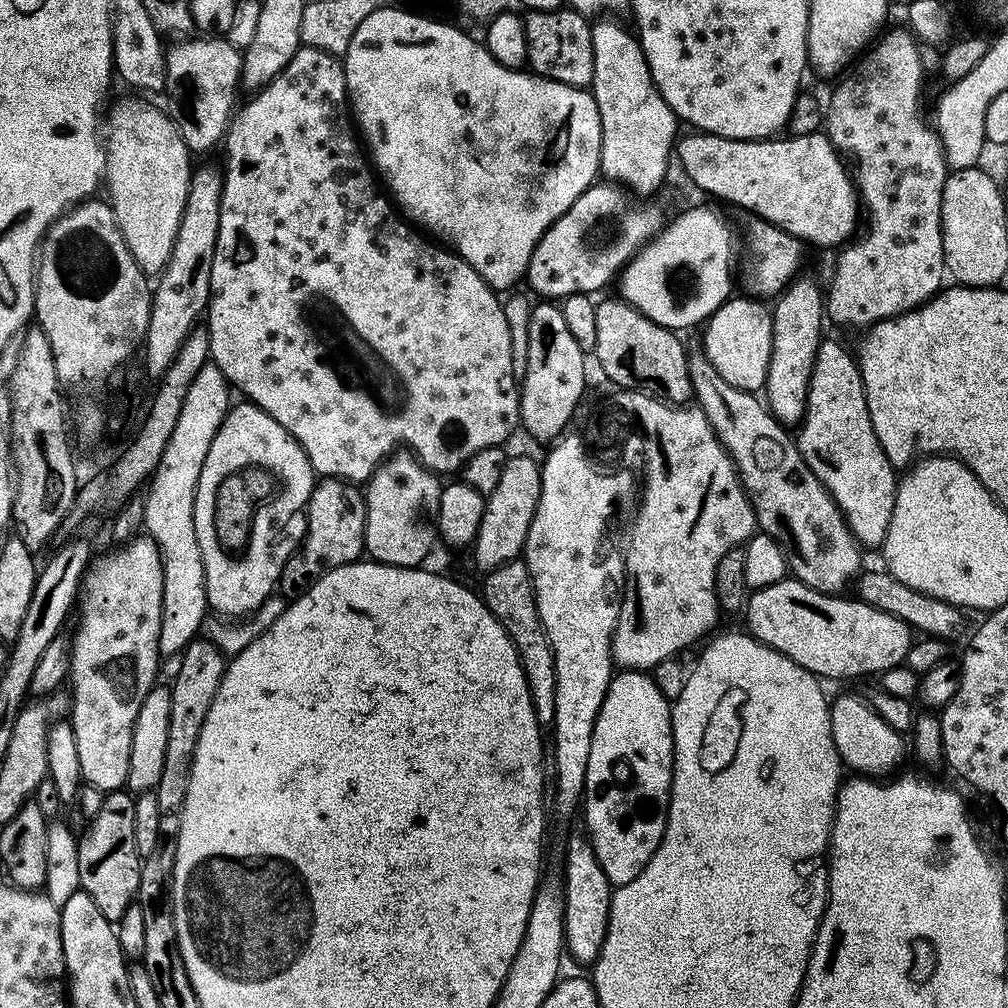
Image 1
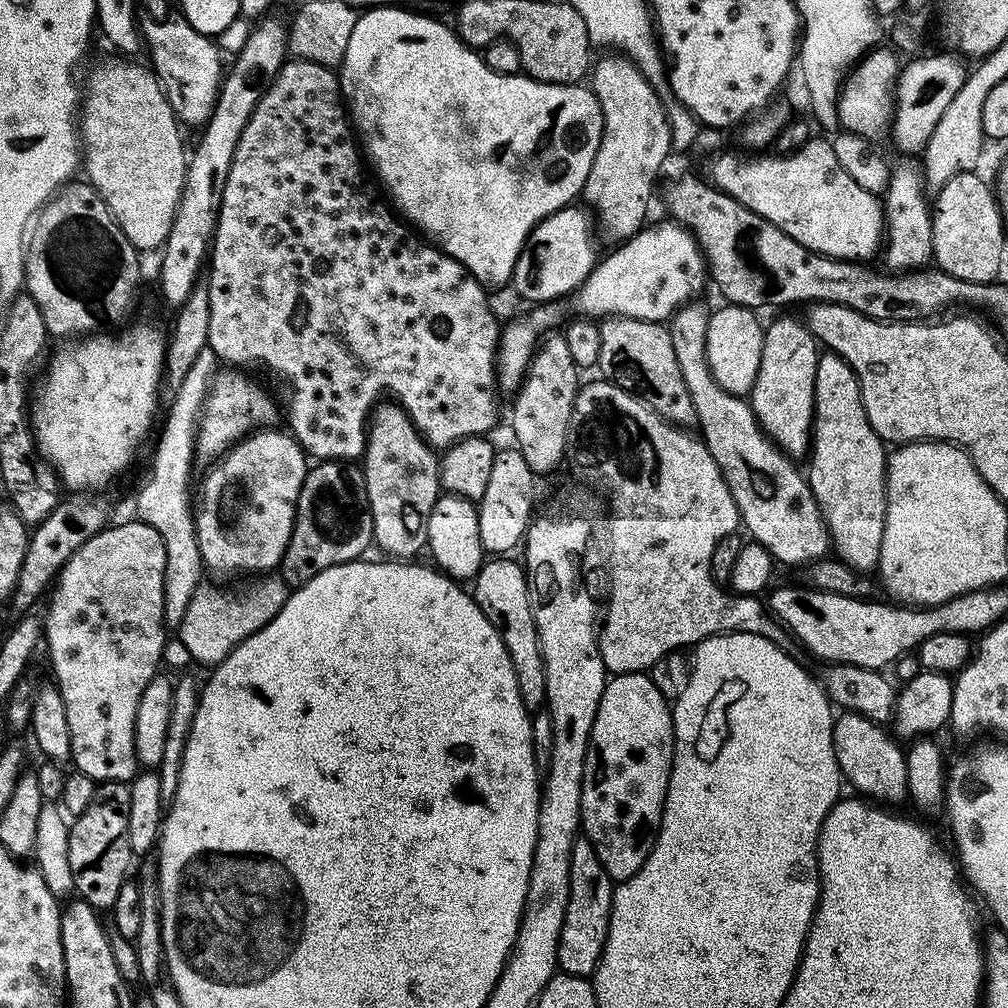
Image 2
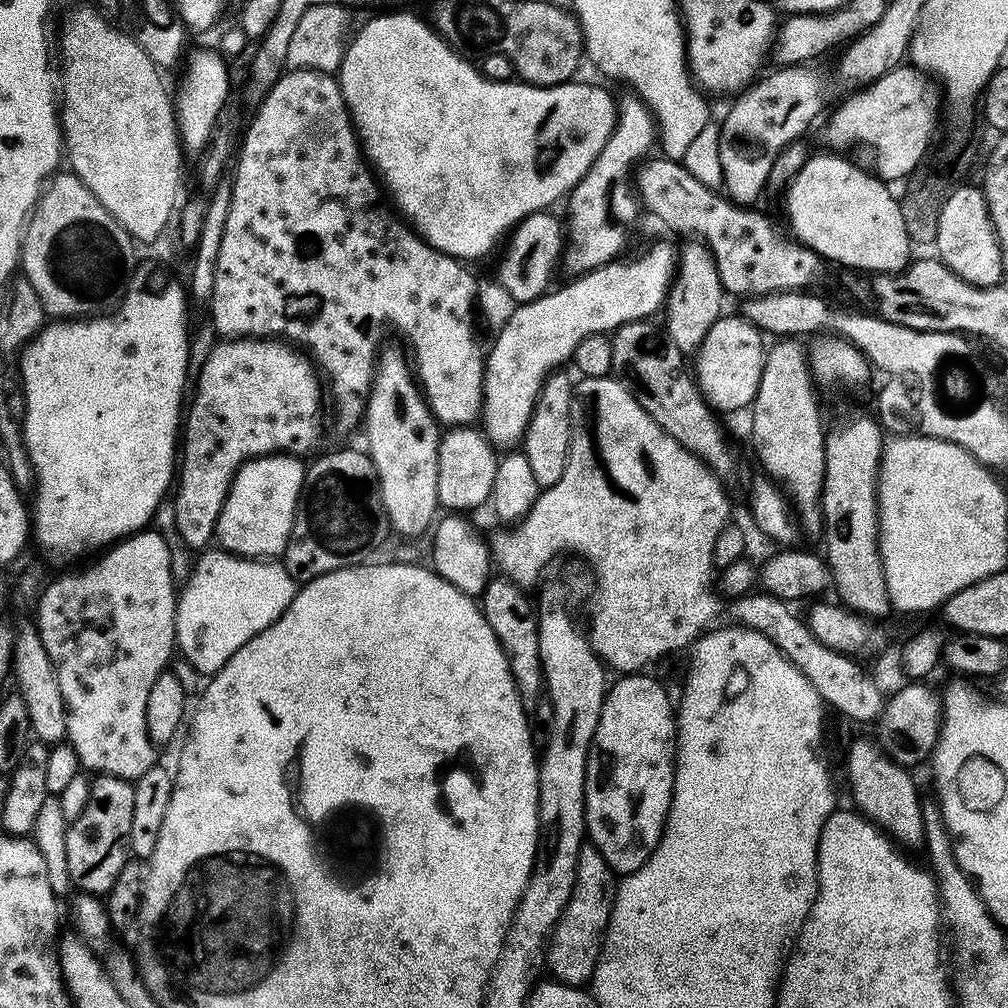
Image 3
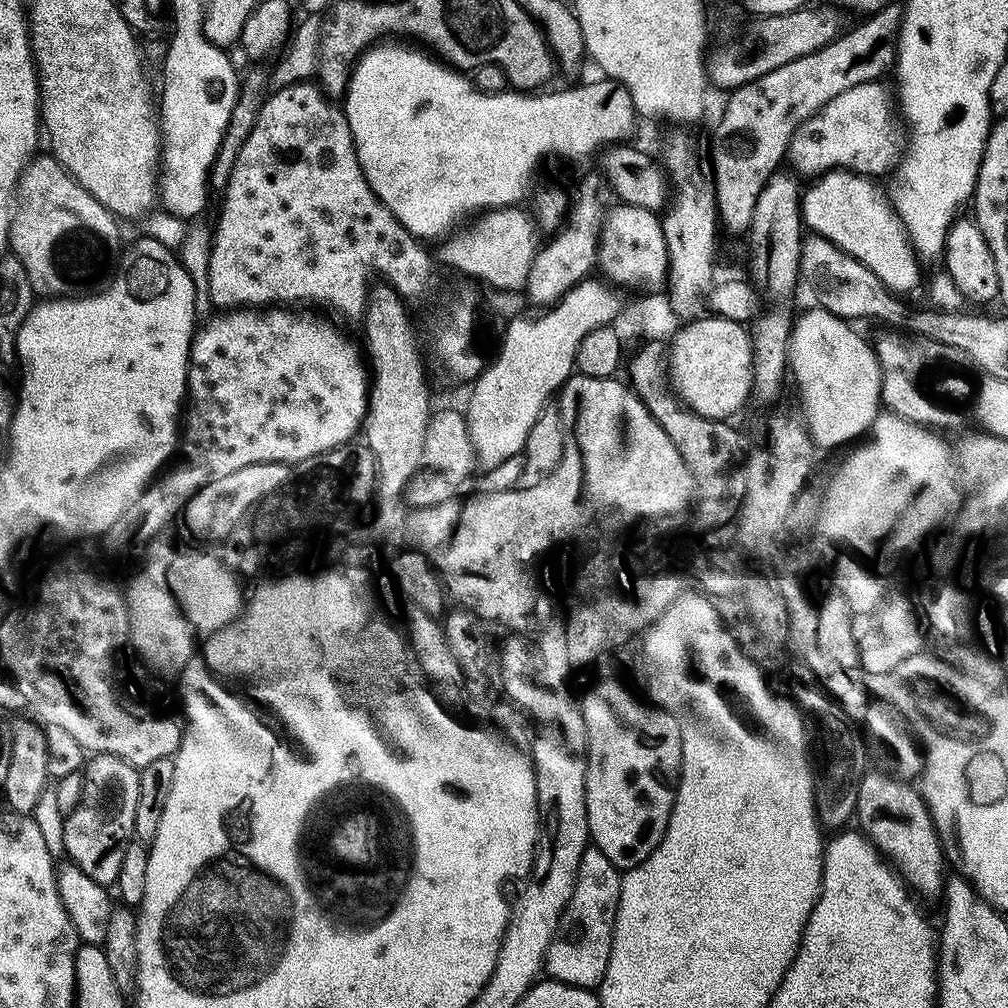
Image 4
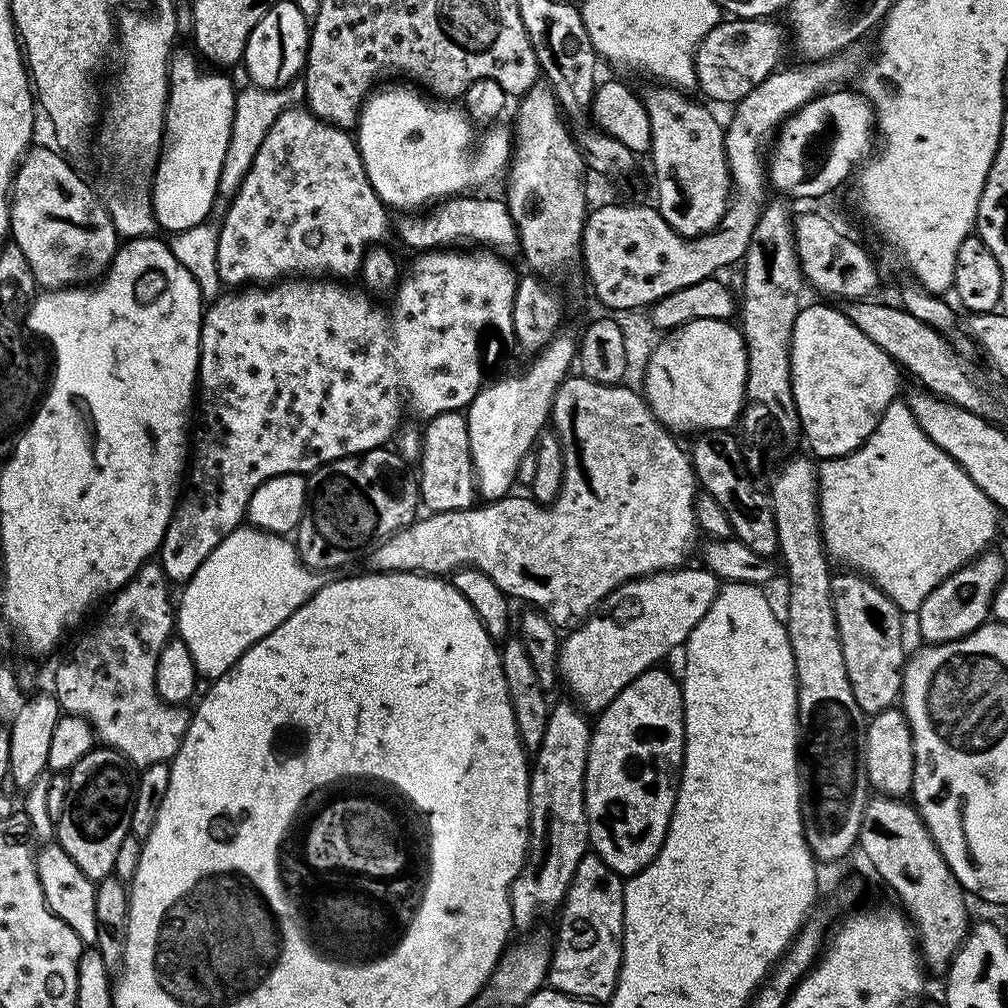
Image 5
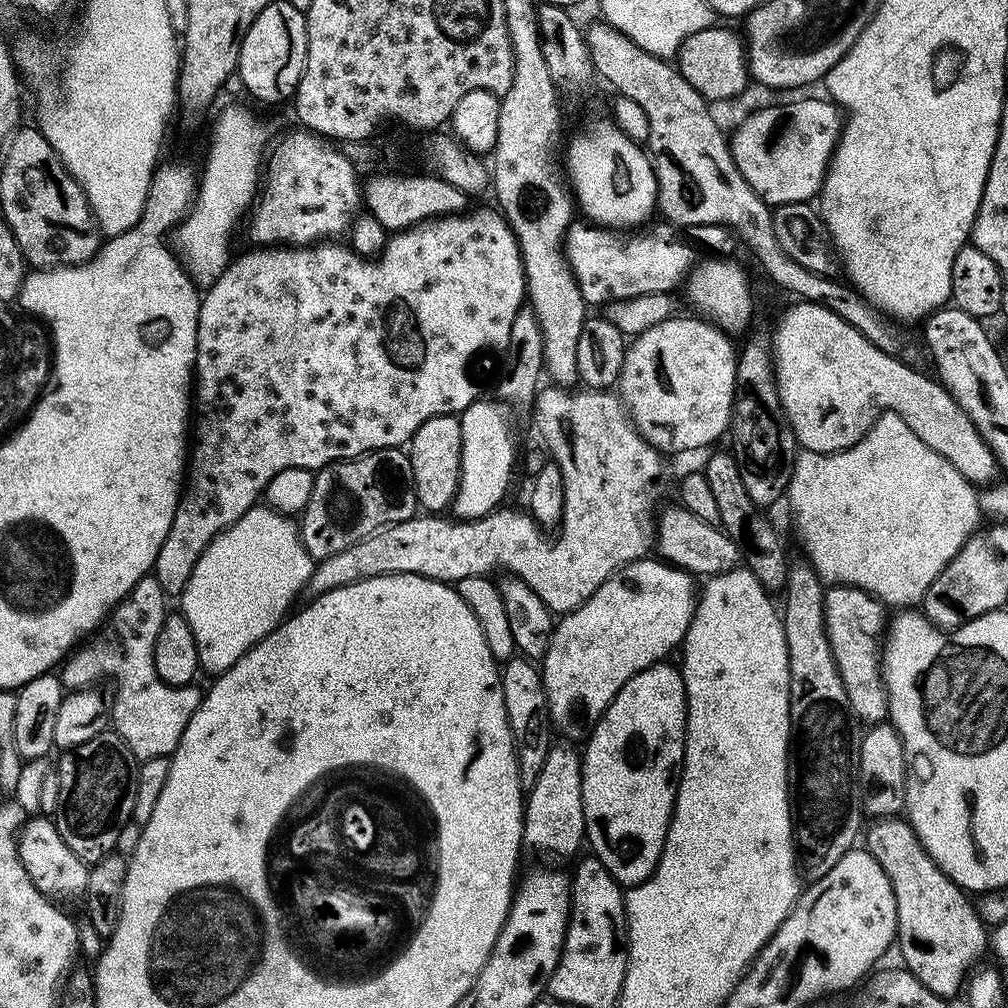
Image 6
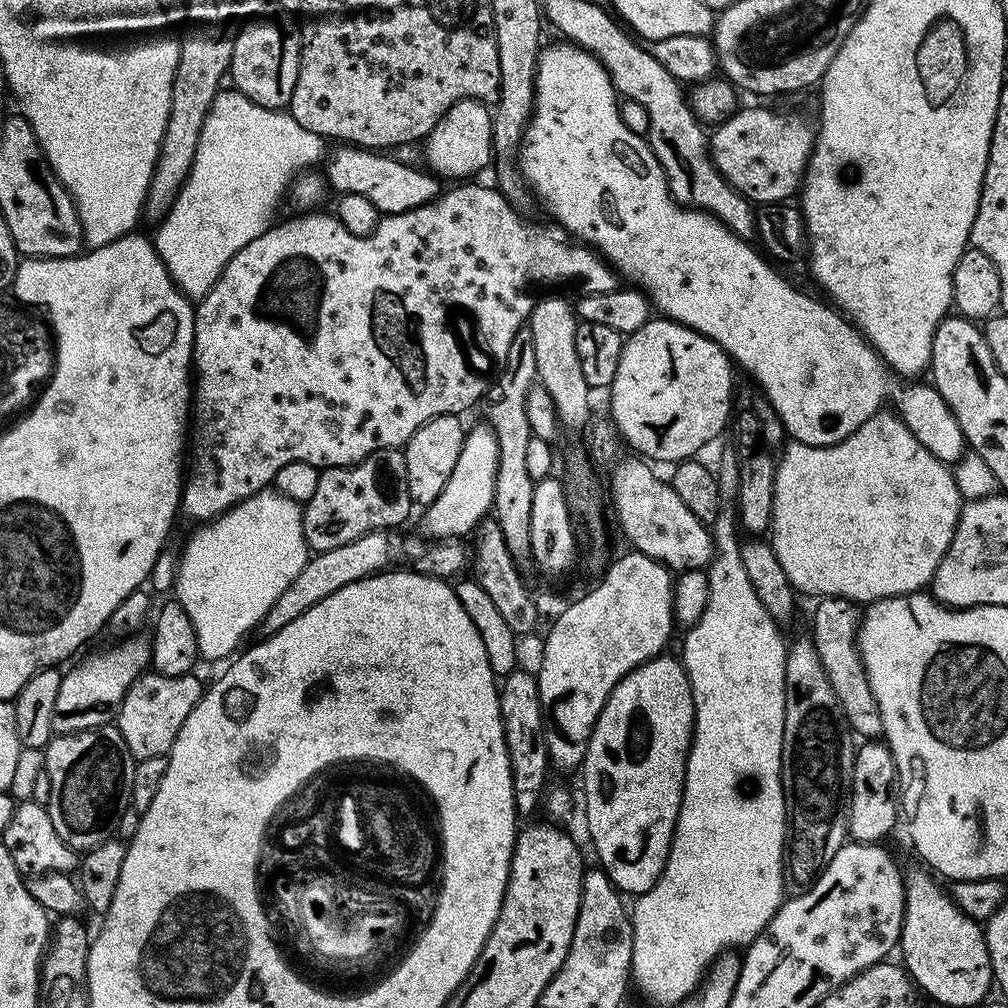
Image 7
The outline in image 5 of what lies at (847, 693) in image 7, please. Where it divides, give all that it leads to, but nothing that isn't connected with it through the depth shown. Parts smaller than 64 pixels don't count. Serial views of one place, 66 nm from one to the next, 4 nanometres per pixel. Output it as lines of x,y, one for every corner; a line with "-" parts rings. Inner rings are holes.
840,570
833,575
832,605
857,709
861,713
875,714
893,707
904,687
902,669
906,663
904,624
900,621
899,606
869,578
851,570

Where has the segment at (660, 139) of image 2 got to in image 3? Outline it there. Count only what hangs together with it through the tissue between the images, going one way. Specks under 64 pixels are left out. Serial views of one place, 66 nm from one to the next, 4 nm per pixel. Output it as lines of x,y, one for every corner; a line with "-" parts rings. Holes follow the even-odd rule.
635,94
620,96
616,105
616,125
598,158
586,170
586,174
577,184
571,185
566,197
568,220
566,219
566,247
562,257
563,267
569,268
572,274
593,272
604,264
613,263
621,255
624,243
628,240
628,231
636,224
636,215
642,212
641,201
634,187
634,169
651,153
651,148
658,144
658,125
652,109

